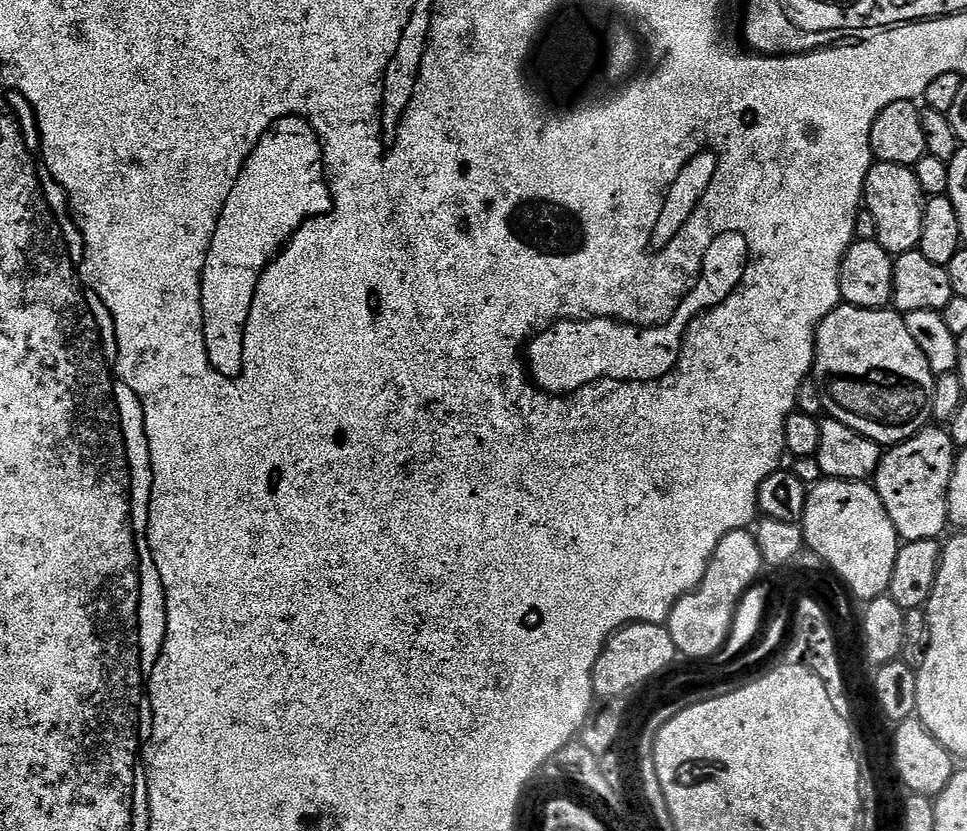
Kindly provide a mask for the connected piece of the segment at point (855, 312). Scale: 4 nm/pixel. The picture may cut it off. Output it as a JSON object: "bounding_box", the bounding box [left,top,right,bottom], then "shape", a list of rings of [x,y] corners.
{"bounding_box":[811,303,934,445],"shape":[[[846,303],[837,306],[816,329],[816,361],[811,375],[823,411],[878,445],[900,444],[929,423],[934,377],[922,350],[910,338],[903,315],[895,310],[856,308]]]}

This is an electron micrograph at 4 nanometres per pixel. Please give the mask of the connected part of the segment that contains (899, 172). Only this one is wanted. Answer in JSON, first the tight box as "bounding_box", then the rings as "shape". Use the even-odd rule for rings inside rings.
{"bounding_box":[862,162,926,258],"shape":[[[876,162],[866,174],[862,204],[866,212],[868,208],[876,223],[874,238],[893,258],[901,256],[903,252],[917,251],[925,203],[926,197],[918,186],[918,178],[912,168]]]}

